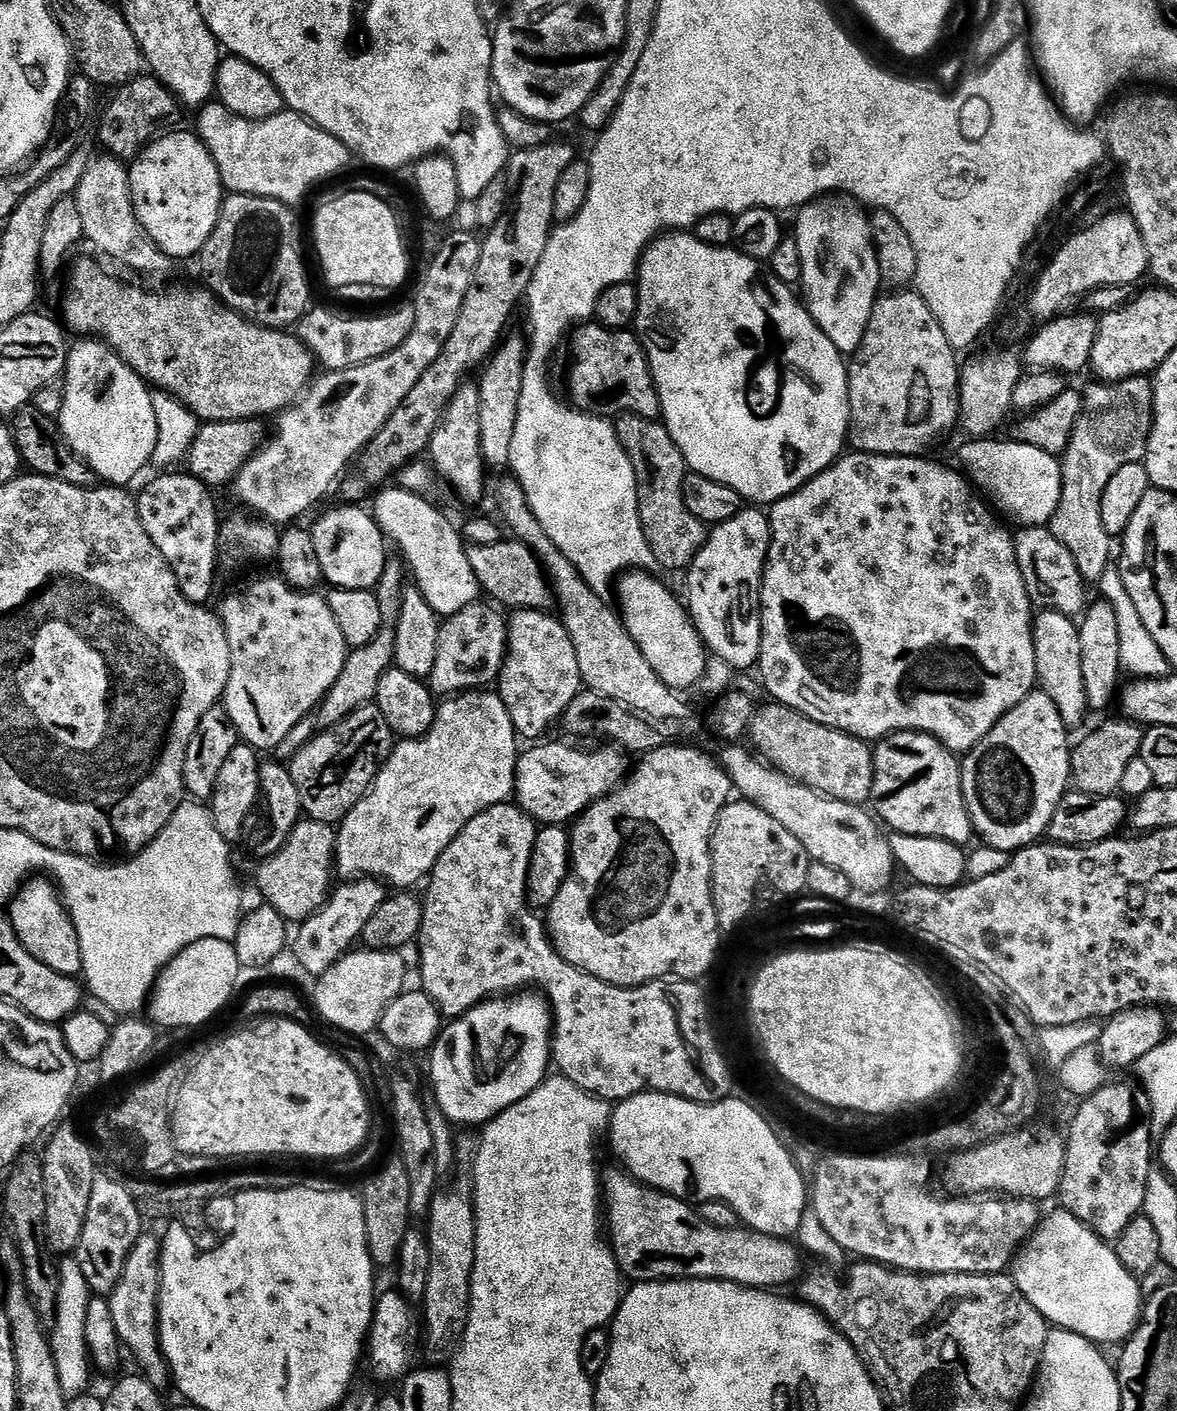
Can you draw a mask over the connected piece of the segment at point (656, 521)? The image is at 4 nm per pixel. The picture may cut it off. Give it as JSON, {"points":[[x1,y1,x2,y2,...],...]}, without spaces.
{"points":[[621,415,615,421,616,437,626,450,634,466,638,486,638,514,646,542,654,554,657,565,676,572,686,570,708,540,709,529,690,510,682,498,684,477,690,469,684,463,682,450,670,438,668,429,660,420,647,420,641,416]]}

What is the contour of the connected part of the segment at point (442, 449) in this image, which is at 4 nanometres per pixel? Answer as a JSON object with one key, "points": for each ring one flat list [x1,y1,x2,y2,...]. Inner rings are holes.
{"points":[[465,382,450,398,446,410,440,413,440,421,428,443,427,459,437,477,444,480,456,491,456,496,464,504,476,504,484,496,484,472,486,465,482,454,482,425,478,410,481,406,480,385]]}

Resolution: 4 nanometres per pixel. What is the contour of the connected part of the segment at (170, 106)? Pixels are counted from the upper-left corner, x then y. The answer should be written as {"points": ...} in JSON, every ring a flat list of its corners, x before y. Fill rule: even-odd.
{"points":[[151,74,135,76,129,84,115,89,113,96,116,97,105,106,100,116,100,144,107,155,131,162,145,144,155,140,169,127,167,124,176,116,178,101,170,89]]}

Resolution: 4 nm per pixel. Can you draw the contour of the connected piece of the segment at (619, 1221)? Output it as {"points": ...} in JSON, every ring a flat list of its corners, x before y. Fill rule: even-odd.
{"points":[[623,1167,603,1169,602,1172,602,1204,606,1209,606,1236,610,1241,612,1255,616,1258,616,1265,620,1267,621,1273,625,1277,629,1276,629,1281,643,1282,645,1280,725,1280,734,1284,741,1284,744,1288,759,1288,761,1290,780,1290,783,1284,788,1284,801,1275,800,1256,802,1252,795,1243,778,1236,764,1236,761,1232,753,1232,743,1226,737,1226,730,1230,718,1230,709,1224,703,1224,699,1215,694,1211,691,1203,679,1200,677,1196,668,1196,665,1192,657,1192,655,1188,650,1188,646,1184,634,1179,624,1171]]}

